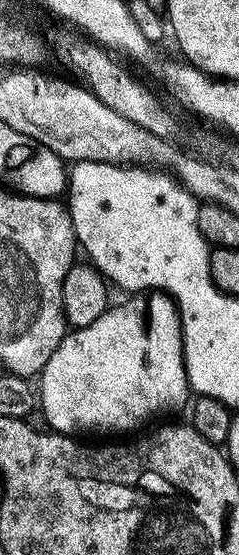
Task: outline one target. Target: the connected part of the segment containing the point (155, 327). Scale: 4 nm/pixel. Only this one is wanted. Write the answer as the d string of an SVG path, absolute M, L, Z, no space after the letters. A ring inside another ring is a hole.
M164 292L150 293L148 298L149 303L137 296L126 306L114 305L90 327L66 333L63 344L59 344L55 356L51 356L47 368L39 375L39 406L56 433L78 436L94 430L97 434L125 434L139 429L156 414L177 410L190 401L181 312Z

